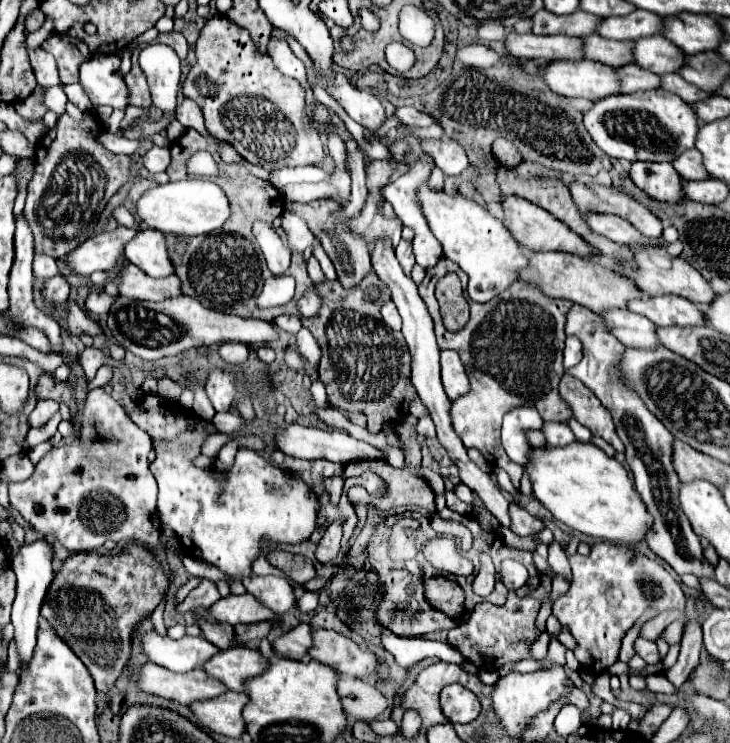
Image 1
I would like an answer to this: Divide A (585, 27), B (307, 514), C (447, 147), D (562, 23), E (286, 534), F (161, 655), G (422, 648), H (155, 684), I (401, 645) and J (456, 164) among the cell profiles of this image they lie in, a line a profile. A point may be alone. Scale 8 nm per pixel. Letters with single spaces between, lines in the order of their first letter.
A D
B E
C J
F
G I
H

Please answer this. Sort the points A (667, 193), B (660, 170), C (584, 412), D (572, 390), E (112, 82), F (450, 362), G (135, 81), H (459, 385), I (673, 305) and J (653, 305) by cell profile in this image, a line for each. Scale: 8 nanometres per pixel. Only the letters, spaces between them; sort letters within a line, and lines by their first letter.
A B
C D
E
F H
G
I J

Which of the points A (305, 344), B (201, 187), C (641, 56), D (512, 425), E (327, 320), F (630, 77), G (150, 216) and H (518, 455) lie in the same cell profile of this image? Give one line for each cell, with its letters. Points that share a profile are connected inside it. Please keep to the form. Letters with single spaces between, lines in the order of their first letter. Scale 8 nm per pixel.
A
B G
C
D H
E
F

